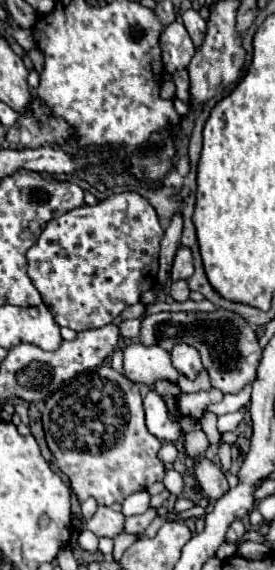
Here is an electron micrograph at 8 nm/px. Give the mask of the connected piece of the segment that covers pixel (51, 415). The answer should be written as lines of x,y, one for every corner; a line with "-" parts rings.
98,366
94,370
88,370
76,376
60,390
56,390
44,402
42,426
54,462
70,478
70,488
80,502
92,496
100,506
110,506
114,502
122,504
126,496
148,488
150,482
154,484
162,480
166,474
164,462
158,460
158,448
162,444
156,436
148,432
144,424
144,408
138,384
130,382
124,374
116,372
112,366

